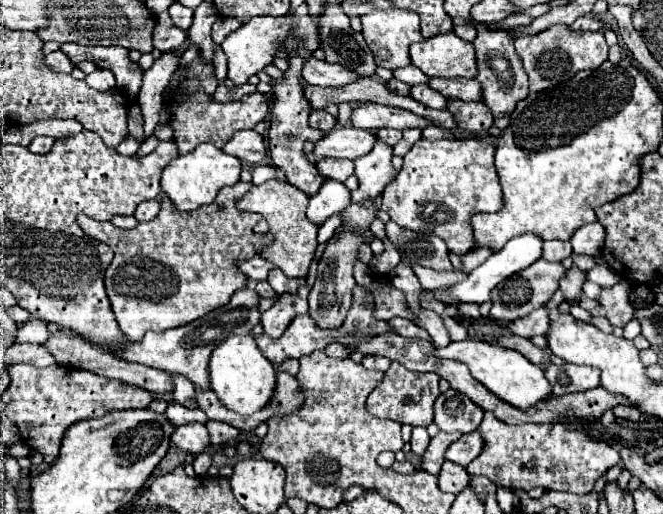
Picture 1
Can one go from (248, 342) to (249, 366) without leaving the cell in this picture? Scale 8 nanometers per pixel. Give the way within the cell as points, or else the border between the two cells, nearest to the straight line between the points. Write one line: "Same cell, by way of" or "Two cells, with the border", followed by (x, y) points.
Same cell, by way of (248, 354)

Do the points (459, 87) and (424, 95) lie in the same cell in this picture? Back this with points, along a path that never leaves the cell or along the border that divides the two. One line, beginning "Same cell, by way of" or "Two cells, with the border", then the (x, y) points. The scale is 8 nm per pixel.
Two cells, with the border (427, 84), (430, 88), (433, 88), (436, 92), (439, 92), (440, 94), (442, 94), (442, 96), (445, 96), (449, 99)

